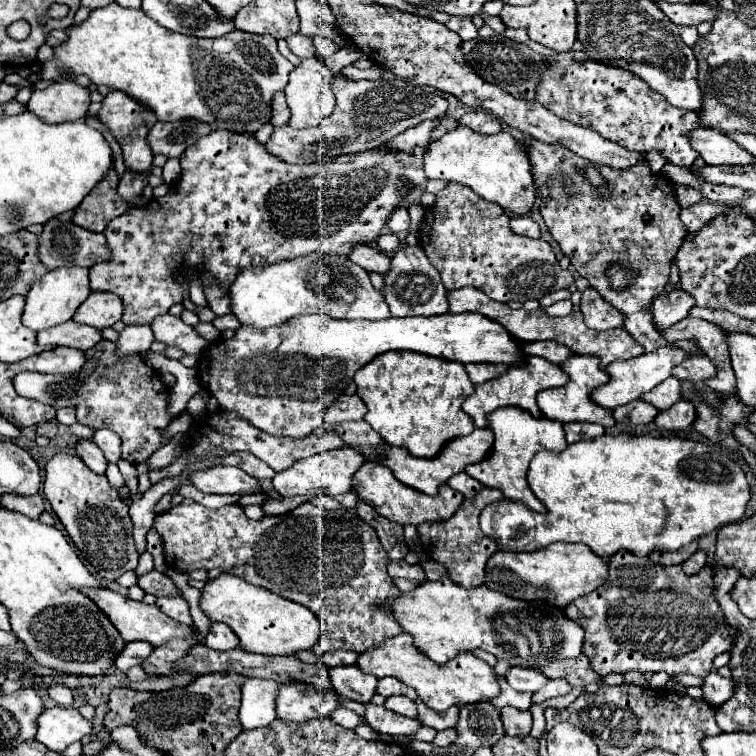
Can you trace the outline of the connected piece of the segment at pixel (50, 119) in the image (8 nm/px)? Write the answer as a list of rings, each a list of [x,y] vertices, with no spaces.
[[[54,81],[46,89],[36,89],[26,105],[44,123],[64,123],[84,119],[90,105],[88,89],[74,81]]]

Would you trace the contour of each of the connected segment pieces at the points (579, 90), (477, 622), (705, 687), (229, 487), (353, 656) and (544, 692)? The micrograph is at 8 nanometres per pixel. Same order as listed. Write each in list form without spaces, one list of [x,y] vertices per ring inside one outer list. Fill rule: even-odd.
[[[568,51],[560,53],[552,61],[546,63],[546,71],[540,75],[540,81],[536,85],[536,101],[540,101],[546,109],[554,111],[554,115],[576,123],[580,127],[588,127],[598,131],[604,139],[610,139],[614,143],[622,143],[622,147],[630,147],[630,151],[658,151],[668,163],[678,167],[690,167],[698,153],[690,145],[690,133],[694,129],[700,129],[702,123],[694,111],[682,111],[674,105],[670,105],[664,95],[658,95],[650,89],[648,83],[644,83],[640,77],[632,75],[630,71],[612,67],[608,63],[600,63],[594,59],[586,59],[584,51]]]
[[[450,577],[424,581],[410,593],[402,593],[394,603],[394,617],[406,633],[414,637],[416,647],[438,665],[452,661],[462,651],[482,649],[510,665],[542,667],[556,659],[576,659],[582,655],[584,629],[558,609],[524,611],[524,601],[492,591],[486,585],[464,589]]]
[[[710,673],[702,683],[702,691],[704,691],[704,699],[712,707],[720,707],[724,701],[730,699],[734,691],[734,683],[730,679],[720,677],[718,673]]]
[[[212,467],[210,471],[198,471],[190,477],[190,483],[204,493],[218,495],[256,495],[262,493],[260,481],[240,471],[238,467]]]
[[[330,651],[320,657],[320,663],[326,669],[330,669],[334,665],[354,665],[356,659],[358,659],[358,653],[354,653],[354,651]]]
[[[550,679],[542,689],[538,689],[534,695],[532,695],[532,701],[534,703],[544,703],[552,697],[558,697],[558,695],[566,695],[572,687],[564,681],[564,679]]]

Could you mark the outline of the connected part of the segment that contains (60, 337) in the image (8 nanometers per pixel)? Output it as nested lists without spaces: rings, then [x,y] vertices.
[[[66,321],[66,323],[60,323],[56,327],[50,327],[38,333],[40,345],[64,345],[64,347],[80,349],[80,351],[92,349],[100,339],[102,335],[96,327],[82,325],[76,321]]]

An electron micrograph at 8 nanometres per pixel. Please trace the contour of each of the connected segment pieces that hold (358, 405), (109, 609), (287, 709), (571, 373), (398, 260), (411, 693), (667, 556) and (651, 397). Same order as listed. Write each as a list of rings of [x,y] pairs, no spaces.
[[[340,395],[324,413],[324,429],[334,431],[346,421],[360,421],[366,413],[366,405],[358,395]]]
[[[86,589],[86,595],[90,595],[96,601],[96,605],[110,617],[110,621],[118,627],[120,635],[126,641],[146,641],[152,647],[162,647],[170,639],[190,639],[196,635],[196,629],[192,625],[184,625],[184,623],[164,615],[156,605],[132,601],[132,599],[122,597],[120,593],[112,591],[112,589]]]
[[[288,681],[278,687],[276,713],[282,721],[310,721],[328,717],[338,707],[340,697],[334,691],[320,691],[310,683]]]
[[[574,355],[574,359],[570,359],[570,363],[562,363],[562,369],[566,369],[570,381],[564,387],[558,389],[546,389],[538,393],[538,407],[540,411],[552,419],[552,421],[560,421],[560,423],[572,423],[572,421],[588,421],[588,423],[598,423],[602,427],[614,427],[614,415],[610,409],[604,409],[600,405],[596,405],[590,397],[590,393],[600,387],[606,385],[610,375],[606,371],[600,369],[598,359],[592,355]]]
[[[420,245],[416,247],[402,247],[392,255],[392,267],[388,271],[384,299],[394,317],[408,317],[408,315],[442,315],[450,309],[448,303],[448,289],[444,287],[440,273],[430,265],[426,253]]]
[[[382,677],[382,679],[378,681],[378,693],[384,695],[384,697],[392,697],[392,695],[406,695],[406,697],[410,697],[412,701],[418,699],[416,691],[414,691],[412,687],[408,687],[408,685],[404,685],[402,681],[398,681],[396,677]]]
[[[692,541],[690,545],[686,545],[686,547],[678,549],[678,551],[654,553],[654,555],[650,555],[650,559],[654,559],[654,561],[660,563],[660,565],[680,565],[680,563],[684,563],[684,561],[686,561],[686,559],[688,559],[696,549],[698,549],[698,543]]]
[[[670,377],[664,383],[660,383],[658,387],[654,387],[654,391],[648,391],[646,395],[642,395],[642,399],[652,403],[658,411],[664,411],[664,409],[672,407],[676,401],[682,399],[680,383],[678,383],[678,379]]]

